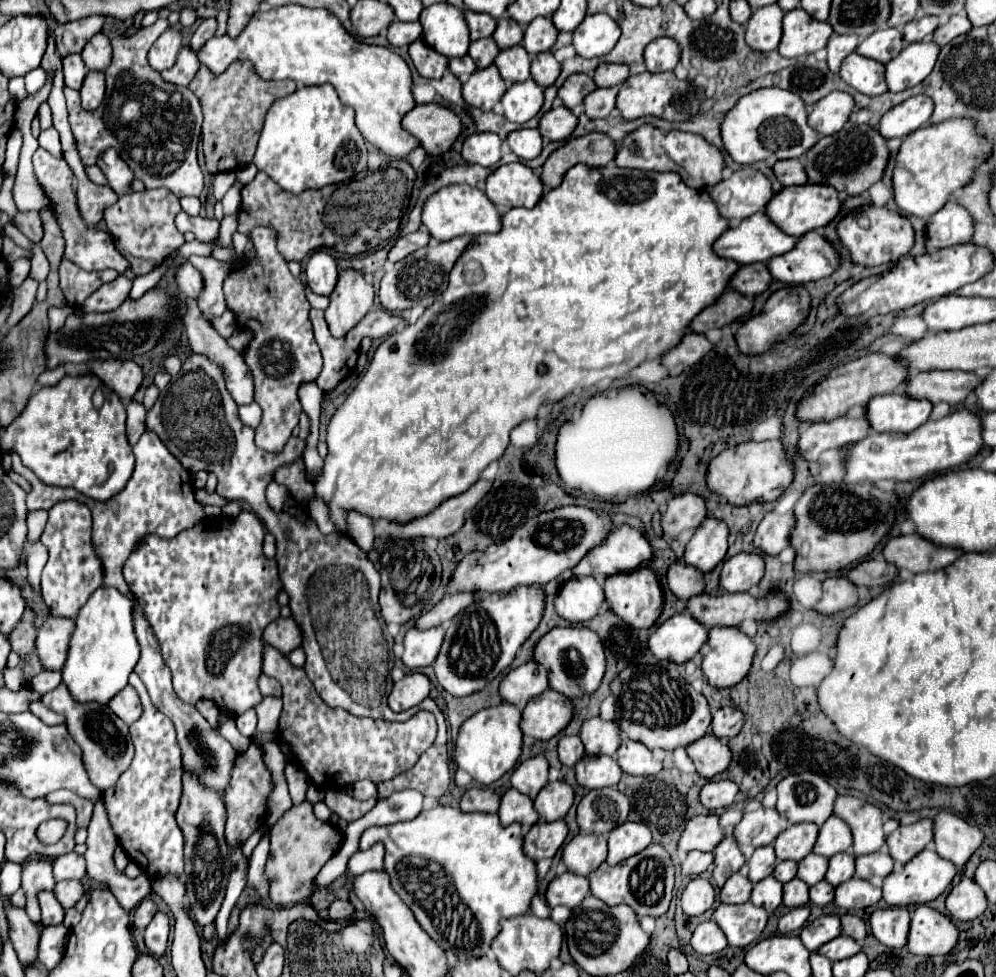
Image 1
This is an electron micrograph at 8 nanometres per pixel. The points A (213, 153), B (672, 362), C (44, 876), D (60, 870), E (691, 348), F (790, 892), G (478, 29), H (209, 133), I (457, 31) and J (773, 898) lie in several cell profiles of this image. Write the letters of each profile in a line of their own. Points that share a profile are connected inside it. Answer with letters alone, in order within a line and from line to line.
A H
B E
C
D
F
G
I
J

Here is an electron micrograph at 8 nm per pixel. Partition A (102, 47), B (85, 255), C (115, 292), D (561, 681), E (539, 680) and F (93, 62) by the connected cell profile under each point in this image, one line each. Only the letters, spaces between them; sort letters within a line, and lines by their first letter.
A F
B
C
D
E

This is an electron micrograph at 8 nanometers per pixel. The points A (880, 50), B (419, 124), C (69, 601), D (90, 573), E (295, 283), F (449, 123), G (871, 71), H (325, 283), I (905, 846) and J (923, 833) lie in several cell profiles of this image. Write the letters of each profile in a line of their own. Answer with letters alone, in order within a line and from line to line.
A
B F
C D
E
G
H
I J

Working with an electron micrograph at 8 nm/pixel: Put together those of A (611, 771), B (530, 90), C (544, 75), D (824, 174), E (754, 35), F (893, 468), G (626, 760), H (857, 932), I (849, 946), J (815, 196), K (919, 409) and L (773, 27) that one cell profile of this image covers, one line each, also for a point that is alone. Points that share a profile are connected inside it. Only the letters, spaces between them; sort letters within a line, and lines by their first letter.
A
B
C
D
E L
F
G
H
I
J
K

